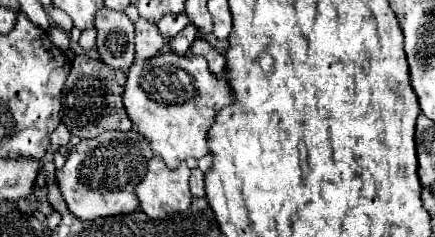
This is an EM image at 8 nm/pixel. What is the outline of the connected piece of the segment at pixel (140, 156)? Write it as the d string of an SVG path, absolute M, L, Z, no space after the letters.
M135 130L103 132L93 140L81 140L71 148L65 166L59 170L59 188L71 214L79 220L95 220L105 216L129 214L139 208L135 186L147 172L147 162L153 158L149 142Z

